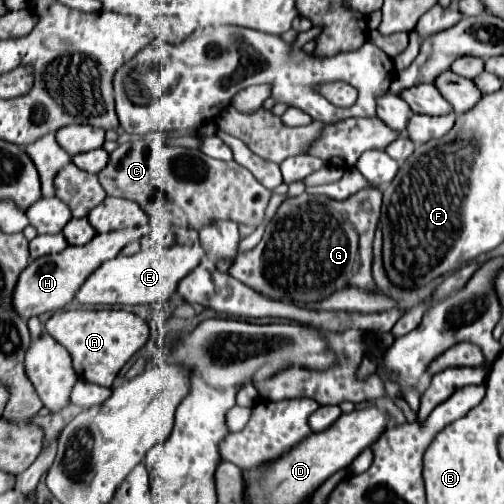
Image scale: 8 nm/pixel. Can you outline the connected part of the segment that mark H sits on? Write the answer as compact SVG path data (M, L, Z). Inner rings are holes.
M134 227L134 229L120 229L112 233L98 233L90 243L82 247L66 247L62 253L38 257L28 263L28 267L20 273L18 283L14 287L12 295L12 307L18 311L18 315L28 321L30 317L38 317L48 311L64 309L78 293L82 283L108 259L114 259L120 249L132 241L142 237L148 231L148 227Z

